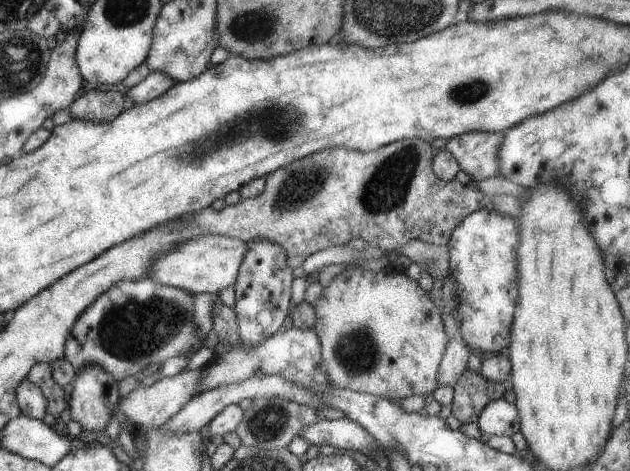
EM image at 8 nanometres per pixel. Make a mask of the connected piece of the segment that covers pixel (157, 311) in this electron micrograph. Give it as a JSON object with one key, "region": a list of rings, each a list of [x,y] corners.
{"region":[[[119,279],[103,293],[97,295],[93,303],[89,303],[75,323],[69,329],[69,335],[63,343],[63,359],[69,361],[75,373],[85,365],[99,365],[118,382],[129,375],[136,376],[138,372],[147,372],[149,369],[161,365],[169,357],[189,355],[199,351],[203,344],[211,339],[202,341],[193,333],[193,294],[169,286],[159,285],[151,279]]]}

